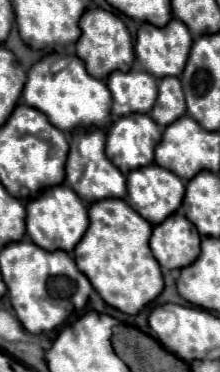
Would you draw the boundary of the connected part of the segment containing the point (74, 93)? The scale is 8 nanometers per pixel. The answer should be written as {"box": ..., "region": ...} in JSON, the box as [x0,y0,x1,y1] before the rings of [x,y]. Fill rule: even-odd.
{"box":[21,53,111,131],"region":[[[49,53],[31,69],[27,71],[27,83],[23,87],[21,101],[29,107],[35,107],[37,111],[43,111],[55,127],[61,131],[73,131],[75,127],[105,127],[109,125],[109,113],[111,113],[111,93],[107,91],[107,83],[103,79],[95,79],[89,75],[85,63],[73,55],[57,55]],[[63,57],[67,57],[67,63],[63,67]]]}

